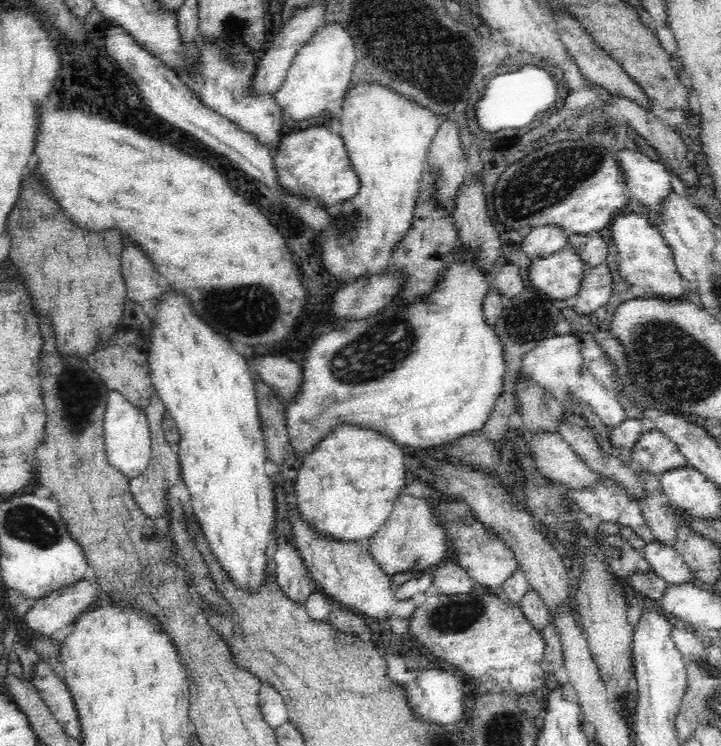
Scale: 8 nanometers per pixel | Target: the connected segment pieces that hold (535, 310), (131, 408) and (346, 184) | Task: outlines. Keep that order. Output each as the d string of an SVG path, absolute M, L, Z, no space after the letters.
M532 285L528 288L523 288L518 294L515 294L503 308L494 326L496 327L496 331L498 331L498 335L502 337L502 341L504 341L504 355L506 355L508 370L506 376L504 376L502 395L498 402L496 402L490 420L488 420L486 426L481 429L483 434L484 430L486 430L486 434L488 434L490 438L496 438L496 440L502 441L500 440L500 434L502 434L504 426L508 424L508 429L512 430L508 416L510 412L515 410L515 404L513 404L513 380L517 372L521 370L524 356L526 356L530 350L534 350L542 338L556 334L556 324L559 322L561 314L562 305L550 297L548 293Z
M109 389L105 412L105 443L108 459L130 479L144 473L151 460L151 430L147 411L116 389Z
M326 124L308 128L294 126L298 130L288 132L280 150L274 152L274 160L280 170L280 181L286 188L299 193L316 193L326 205L346 201L358 194L360 177L356 173L348 149L341 134L328 130Z

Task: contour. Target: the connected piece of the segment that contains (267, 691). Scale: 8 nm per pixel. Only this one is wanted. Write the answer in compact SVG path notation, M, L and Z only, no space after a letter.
M261 681L258 696L263 719L273 730L289 721L289 712L284 702L284 696L272 683Z

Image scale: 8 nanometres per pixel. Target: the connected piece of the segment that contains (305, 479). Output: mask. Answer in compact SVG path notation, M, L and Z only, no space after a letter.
M356 423L335 424L319 441L312 452L302 458L295 485L295 500L307 520L322 531L330 531L341 539L366 540L390 516L396 497L402 492L408 478L405 445L396 443L386 431Z

